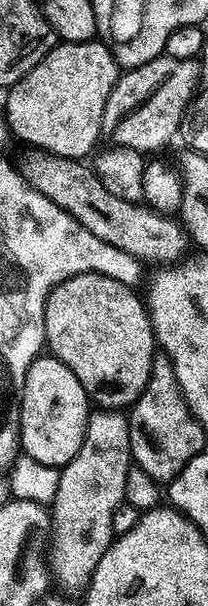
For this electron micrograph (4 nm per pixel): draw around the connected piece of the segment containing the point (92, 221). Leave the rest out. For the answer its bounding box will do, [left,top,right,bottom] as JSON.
[17,147,185,263]

